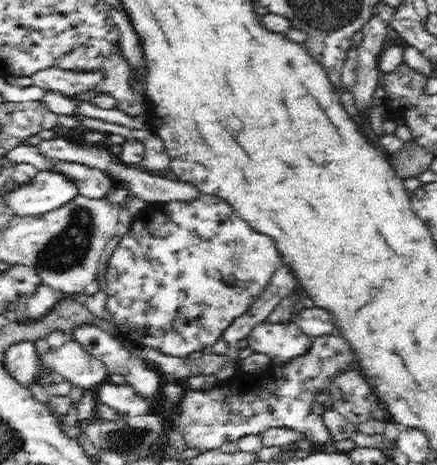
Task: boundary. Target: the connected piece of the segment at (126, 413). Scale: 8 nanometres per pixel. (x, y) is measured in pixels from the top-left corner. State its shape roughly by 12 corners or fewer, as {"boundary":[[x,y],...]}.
{"boundary":[[103,382],[97,403],[119,417],[148,414],[151,405],[128,384]]}

